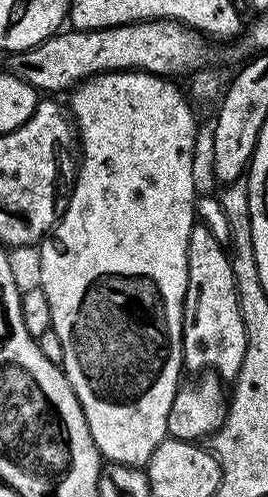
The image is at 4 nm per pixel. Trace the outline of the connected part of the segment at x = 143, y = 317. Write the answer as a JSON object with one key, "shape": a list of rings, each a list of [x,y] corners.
{"shape":[[[112,72],[109,74],[97,74],[94,78],[87,79],[86,82],[80,82],[70,91],[71,106],[69,102],[69,113],[74,121],[77,131],[77,142],[81,147],[81,161],[77,166],[75,176],[75,185],[71,188],[71,193],[65,202],[65,209],[58,215],[57,221],[53,227],[53,233],[44,238],[39,250],[39,280],[38,285],[43,288],[45,296],[49,300],[49,311],[52,313],[51,329],[57,332],[57,340],[61,340],[61,352],[63,353],[62,367],[63,373],[67,375],[69,384],[73,388],[73,392],[77,396],[77,400],[81,404],[81,408],[85,412],[85,420],[89,424],[89,432],[93,432],[93,444],[97,444],[100,455],[107,462],[116,462],[117,464],[129,464],[130,466],[146,467],[147,461],[153,456],[153,452],[157,448],[157,444],[161,444],[164,438],[168,437],[166,424],[168,423],[169,408],[173,405],[174,396],[181,387],[179,373],[184,373],[183,364],[183,301],[185,300],[185,292],[187,291],[187,249],[189,248],[189,238],[191,229],[197,224],[196,215],[196,199],[195,192],[195,137],[198,136],[199,130],[195,127],[195,114],[191,111],[192,103],[189,101],[188,95],[183,94],[174,86],[172,79],[167,76],[158,74],[144,74],[142,72]]]}

